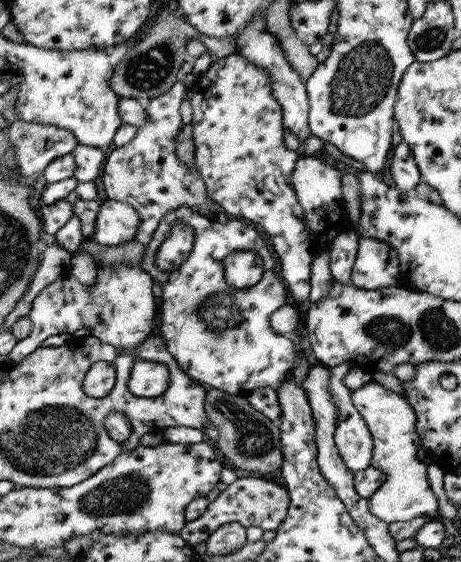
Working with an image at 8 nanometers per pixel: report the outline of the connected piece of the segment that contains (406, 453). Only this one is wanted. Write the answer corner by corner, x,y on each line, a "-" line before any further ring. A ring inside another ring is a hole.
371,380
353,394
351,403
366,421
373,438
372,465
383,471
385,481
368,499
371,513
385,523
409,521
439,515
437,498
427,480
427,466
420,457
420,435
416,433
416,413
398,393

